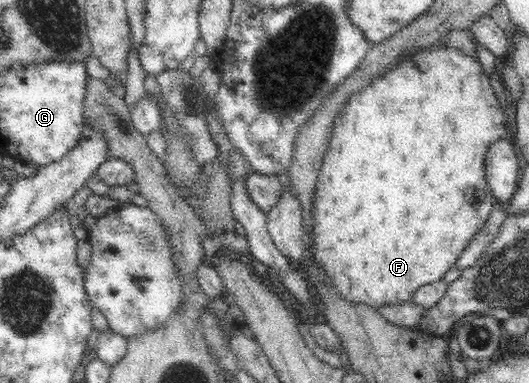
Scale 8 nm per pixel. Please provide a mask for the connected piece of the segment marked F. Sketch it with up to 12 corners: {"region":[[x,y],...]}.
{"region":[[478,58],[398,60],[346,101],[312,257],[398,305],[487,221],[508,116]]}

